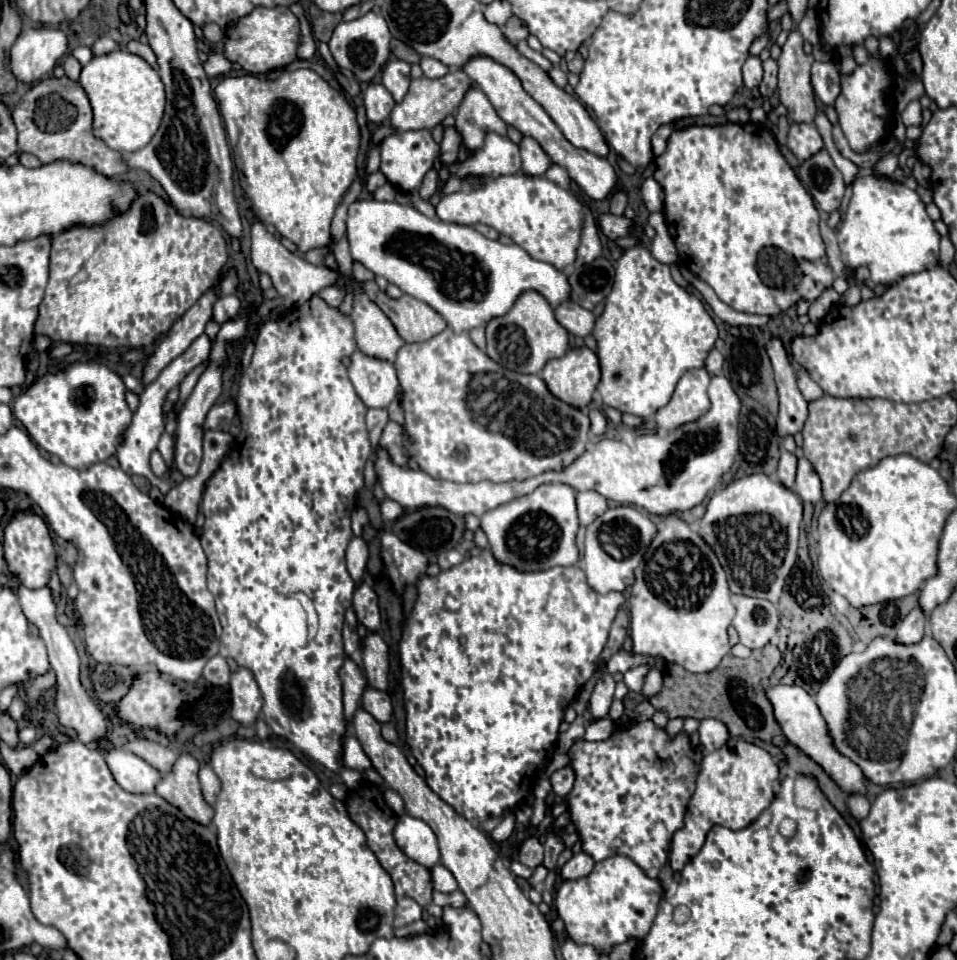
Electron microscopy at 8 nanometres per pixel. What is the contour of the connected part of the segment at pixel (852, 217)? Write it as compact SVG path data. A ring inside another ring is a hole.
M863 176L853 182L853 196L837 228L841 260L855 270L867 266L875 284L891 286L897 280L939 266L941 236L929 218L919 194L905 184L883 176Z

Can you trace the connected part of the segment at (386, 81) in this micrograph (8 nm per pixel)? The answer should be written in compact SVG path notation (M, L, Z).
M397 58L389 60L383 66L381 82L393 94L395 102L401 102L403 96L407 94L407 88L409 88L409 82L411 82L409 70L411 70L411 66L407 62L403 62L403 60L397 60Z

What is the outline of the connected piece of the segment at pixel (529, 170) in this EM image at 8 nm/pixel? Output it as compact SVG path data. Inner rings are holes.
M525 136L521 140L521 160L523 160L523 172L531 176L543 176L545 170L551 166L549 156L543 152L539 142L531 136Z

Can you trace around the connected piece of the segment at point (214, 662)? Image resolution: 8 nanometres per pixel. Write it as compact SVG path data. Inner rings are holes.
M219 654L213 656L203 668L203 678L207 682L211 682L213 686L227 686L229 676L231 676L231 670L227 666L227 660L223 656L219 656Z

